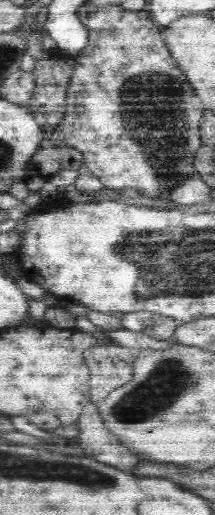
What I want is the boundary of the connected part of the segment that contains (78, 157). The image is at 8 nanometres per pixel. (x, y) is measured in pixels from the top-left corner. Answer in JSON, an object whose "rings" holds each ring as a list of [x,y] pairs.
{"rings":[[[43,141],[24,164],[19,181],[26,184],[33,176],[48,178],[62,170],[79,170],[82,164],[85,164],[85,159],[78,150],[55,150]]]}

